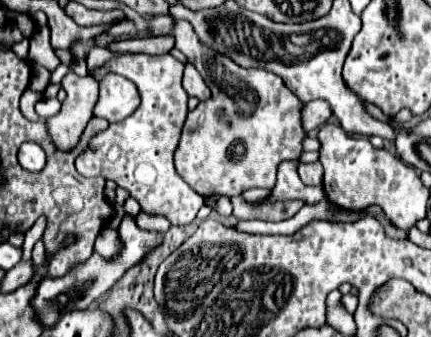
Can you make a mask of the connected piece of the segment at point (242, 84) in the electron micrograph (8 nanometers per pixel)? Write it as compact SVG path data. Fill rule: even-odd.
M176 21L174 37L176 49L180 49L188 57L188 61L198 69L198 73L204 77L204 83L212 91L212 95L206 101L198 103L198 107L190 111L186 117L180 145L174 155L178 175L202 197L234 197L252 187L272 189L276 185L278 165L282 161L298 161L302 155L302 141L306 139L306 131L302 127L300 111L304 105L300 103L300 99L296 99L296 95L284 85L284 81L278 75L258 67L244 69L232 63L226 55L220 55L218 51L204 47L200 39L196 39L196 33L192 31L192 25L188 21Z

